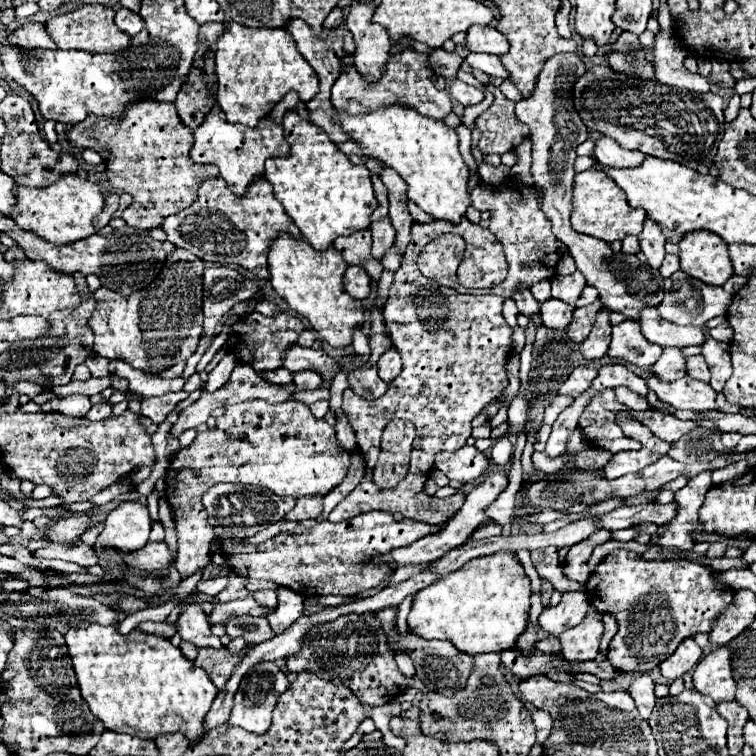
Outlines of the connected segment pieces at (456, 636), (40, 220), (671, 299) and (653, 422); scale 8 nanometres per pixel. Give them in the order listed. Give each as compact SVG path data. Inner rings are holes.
M504 551L472 559L458 571L448 573L438 581L434 581L432 585L418 591L414 595L412 609L408 615L408 629L424 639L448 639L458 651L468 655L500 653L512 649L516 645L518 635L524 633L528 623L528 609L530 609L530 579L524 573L524 567L516 559L516 555Z
M64 175L50 187L30 189L18 187L18 203L12 211L12 219L20 229L36 233L40 239L54 245L68 245L86 239L96 233L92 221L104 209L104 195L96 183L90 183L82 175Z
M692 277L680 283L676 291L666 291L664 301L658 305L666 321L676 325L706 325L712 317L728 313L732 295L722 287L712 287Z
M648 409L648 429L652 431L652 435L656 435L662 441L674 443L678 441L682 435L690 433L696 423L694 421L680 421L670 413L662 413L656 409Z

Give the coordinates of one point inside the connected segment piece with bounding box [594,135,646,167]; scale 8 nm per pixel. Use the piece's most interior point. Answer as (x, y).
(606, 151)

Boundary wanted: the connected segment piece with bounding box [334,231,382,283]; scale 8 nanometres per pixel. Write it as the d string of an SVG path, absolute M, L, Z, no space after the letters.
M358 231L358 233L352 233L350 237L338 237L334 241L334 247L340 251L340 255L348 265L360 265L366 269L366 273L372 277L374 283L380 281L382 265L370 253L370 247L372 247L370 231Z

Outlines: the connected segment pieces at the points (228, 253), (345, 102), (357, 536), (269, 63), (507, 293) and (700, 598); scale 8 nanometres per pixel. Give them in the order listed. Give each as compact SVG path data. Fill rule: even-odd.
M210 179L200 185L198 199L178 215L166 217L162 229L168 235L168 241L176 247L188 249L202 261L222 263L222 265L240 265L252 271L258 279L268 281L268 249L276 235L288 233L300 239L300 231L292 225L292 219L284 213L280 201L272 193L272 185L266 179L256 179L244 197L234 195L226 181Z
M412 49L402 51L400 55L390 57L384 77L378 85L368 85L362 75L350 65L344 69L344 73L336 79L332 87L332 107L338 111L346 111L350 115L360 115L360 113L370 113L388 105L404 105L412 107L418 113L444 121L446 115L452 113L452 103L450 95L446 90L438 90L432 85L432 69L428 63L428 55L416 53Z
M370 511L342 523L316 523L302 533L278 533L260 545L242 545L242 541L232 539L218 539L218 542L222 549L228 551L226 559L234 573L242 577L266 579L304 597L356 595L380 585L380 581L384 581L394 569L392 565L370 565L370 557L388 553L396 547L412 545L416 539L438 533L440 529L444 529L444 525L436 527L412 519L394 521L390 513Z
M238 23L228 25L228 31L218 39L216 75L218 105L226 113L226 119L248 127L256 127L290 91L296 91L304 103L318 93L318 75L298 53L296 43L286 29L250 29Z
M514 177L508 179L510 181L504 181L500 185L478 183L470 191L472 205L480 211L490 211L490 231L496 235L498 241L502 241L504 247L504 255L508 261L508 277L500 287L496 287L496 295L502 295L504 299L510 299L518 285L530 289L538 281L552 279L556 275L556 265L562 257L558 241L550 231L552 225L540 209L540 189L536 189L536 185L512 181Z
M616 549L608 553L606 559L590 575L586 583L586 595L590 605L598 613L610 613L618 623L618 633L610 641L610 649L606 655L608 661L612 661L616 669L626 673L648 673L666 657L670 657L684 639L696 635L698 631L708 633L712 629L712 621L730 605L734 589L716 583L712 571L704 565L692 561L644 561L632 551Z

